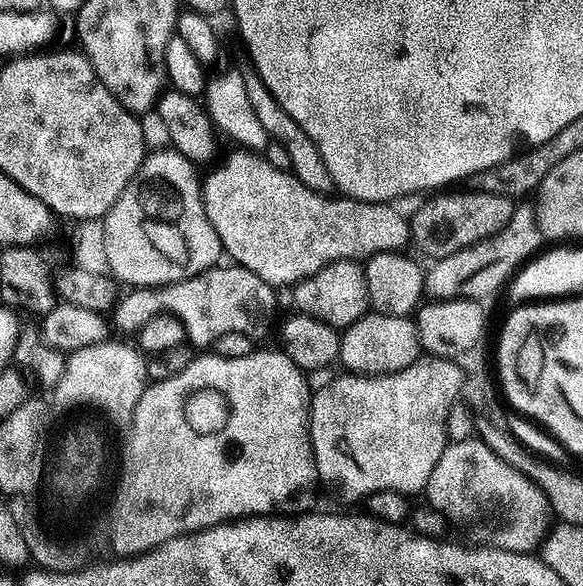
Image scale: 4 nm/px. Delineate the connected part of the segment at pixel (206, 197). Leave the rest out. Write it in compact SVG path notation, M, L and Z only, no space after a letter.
M236 151L238 153L230 153L222 161L222 166L211 175L210 178L205 178L202 185L202 202L206 208L208 219L212 223L212 227L216 227L216 235L222 244L223 254L233 264L243 265L248 271L252 271L252 275L260 275L260 279L264 279L264 283L281 287L293 287L298 282L303 281L305 277L316 275L316 271L320 271L324 267L328 267L328 263L336 263L337 261L357 261L365 262L367 258L376 256L377 253L394 252L405 250L405 245L411 244L412 238L410 235L410 222L407 214L402 214L400 210L394 209L393 204L383 203L381 201L356 201L345 195L327 195L325 193L317 193L308 187L304 187L304 183L300 183L300 179L296 179L293 173L287 170L278 170L272 167L262 155L251 151Z

